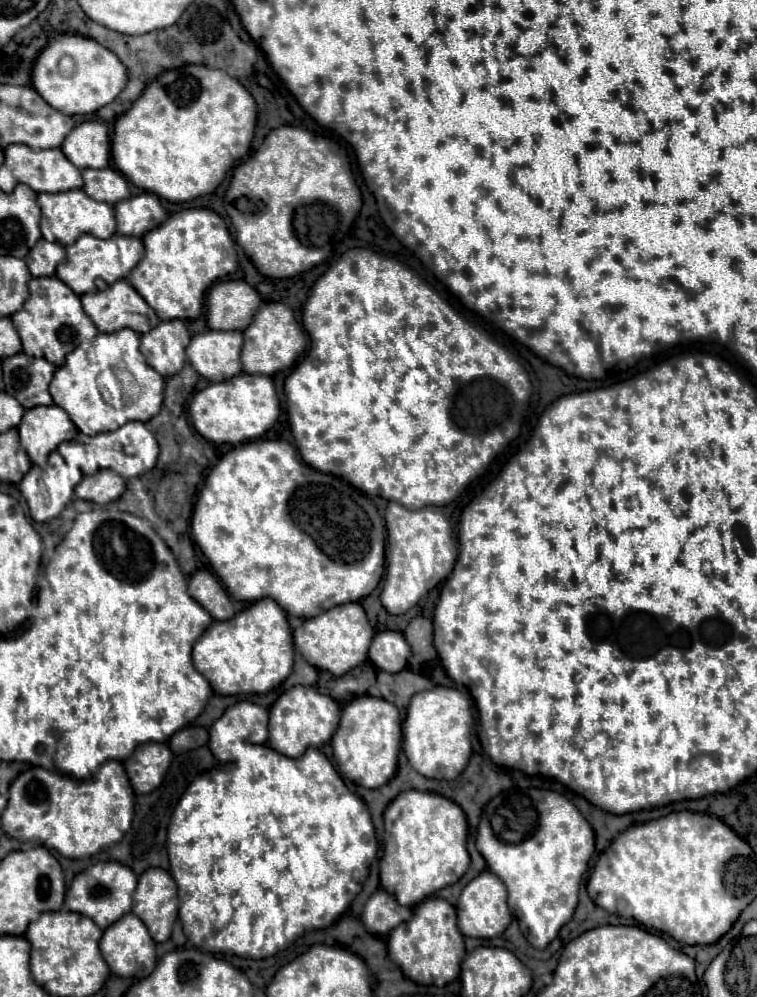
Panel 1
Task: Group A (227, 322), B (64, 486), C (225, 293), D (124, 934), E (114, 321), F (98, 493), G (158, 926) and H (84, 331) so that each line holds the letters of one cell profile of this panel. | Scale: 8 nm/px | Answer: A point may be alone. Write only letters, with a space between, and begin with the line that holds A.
A C
B
D
E
F
G
H

